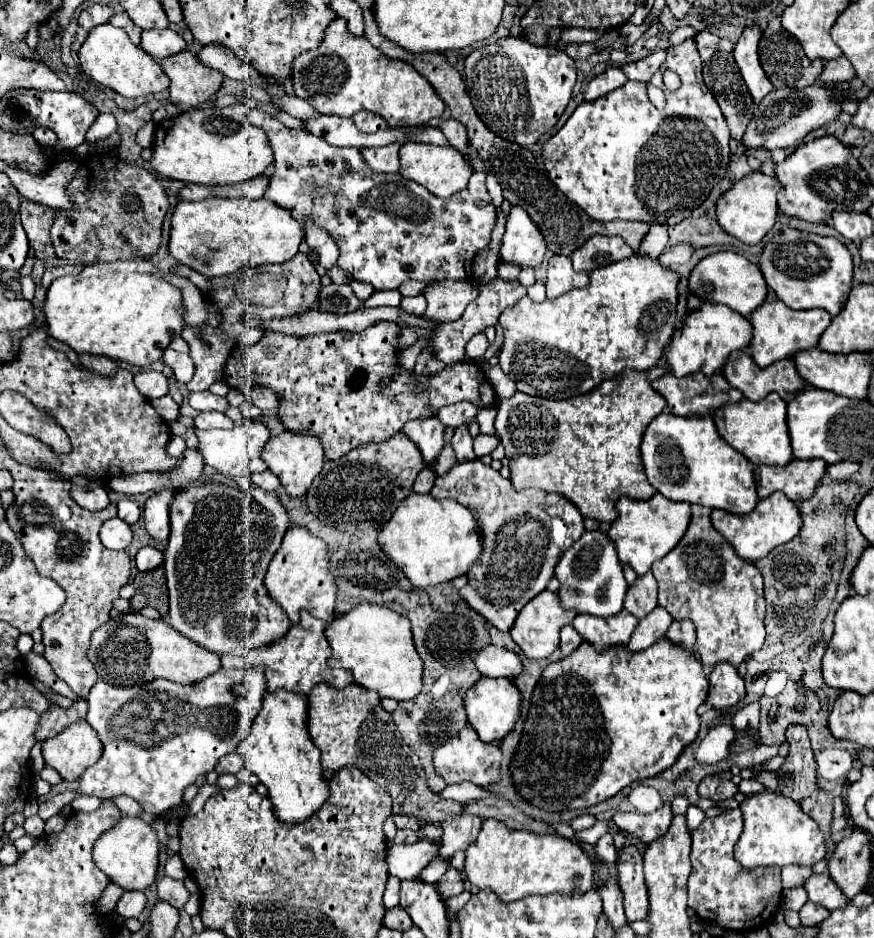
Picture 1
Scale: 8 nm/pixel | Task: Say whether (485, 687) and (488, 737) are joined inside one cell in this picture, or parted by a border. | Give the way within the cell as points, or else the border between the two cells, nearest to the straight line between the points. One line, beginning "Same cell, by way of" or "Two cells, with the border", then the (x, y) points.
Same cell, by way of (486, 712)

